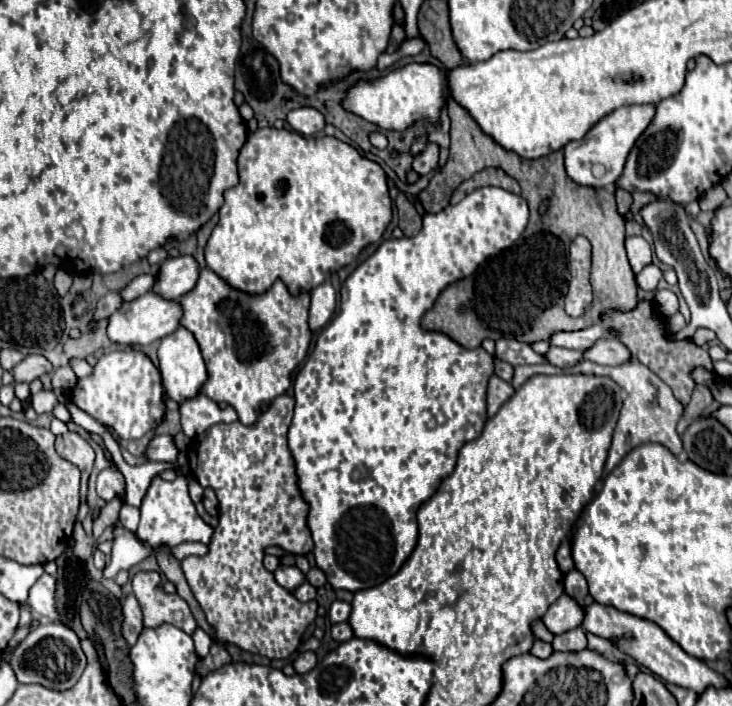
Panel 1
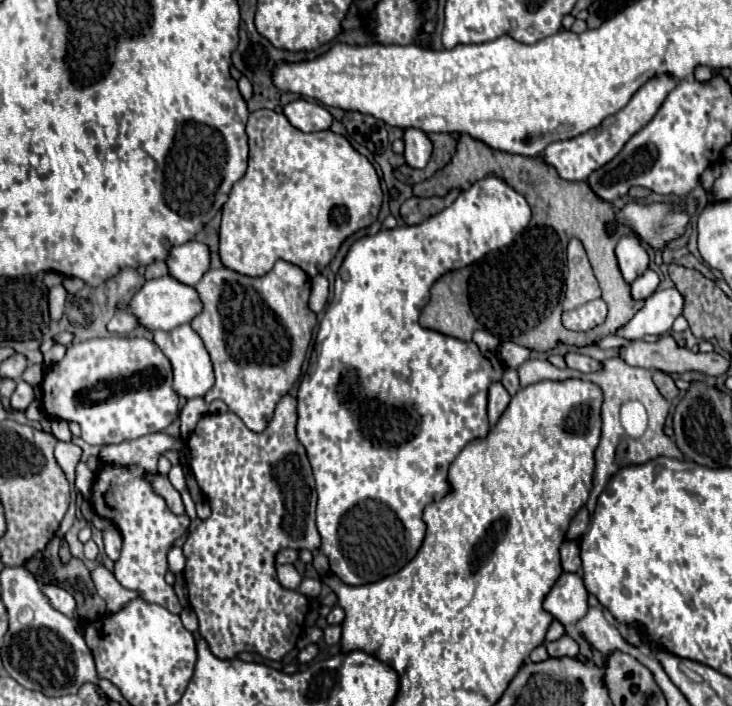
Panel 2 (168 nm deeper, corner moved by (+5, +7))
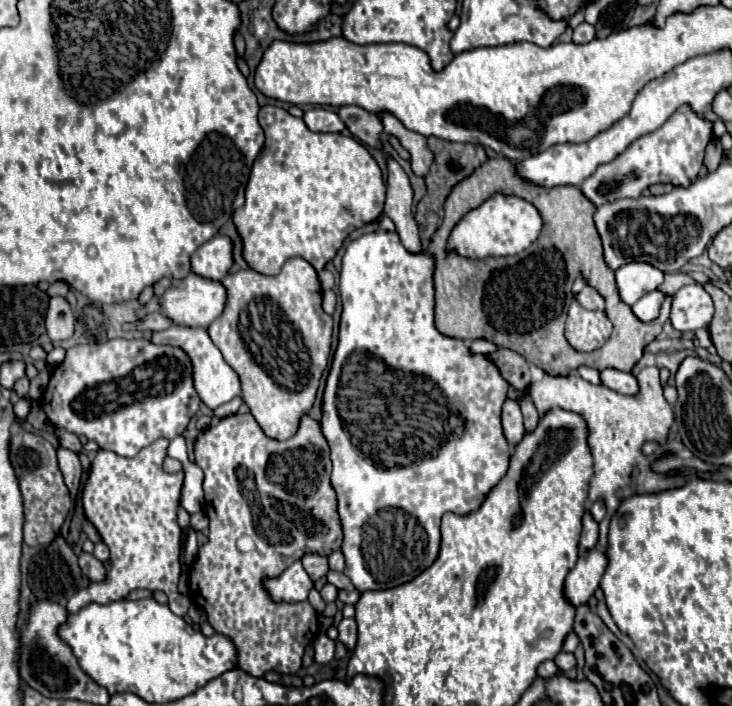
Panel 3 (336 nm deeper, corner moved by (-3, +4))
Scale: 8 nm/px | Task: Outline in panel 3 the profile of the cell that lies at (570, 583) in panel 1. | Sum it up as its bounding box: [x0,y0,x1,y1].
[580,510,598,550]

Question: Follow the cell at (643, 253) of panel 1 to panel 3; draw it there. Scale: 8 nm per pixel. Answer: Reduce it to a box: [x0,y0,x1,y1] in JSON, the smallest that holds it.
[616,264,664,306]

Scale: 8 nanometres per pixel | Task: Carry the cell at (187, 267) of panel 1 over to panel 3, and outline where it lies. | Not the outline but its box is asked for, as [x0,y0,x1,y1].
[192,234,232,280]

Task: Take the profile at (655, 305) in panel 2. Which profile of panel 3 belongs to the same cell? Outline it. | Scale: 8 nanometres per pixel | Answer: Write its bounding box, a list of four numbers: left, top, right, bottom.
[672,284,714,332]

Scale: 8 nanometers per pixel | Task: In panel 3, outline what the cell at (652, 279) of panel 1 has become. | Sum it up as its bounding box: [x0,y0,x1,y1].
[632,290,664,322]

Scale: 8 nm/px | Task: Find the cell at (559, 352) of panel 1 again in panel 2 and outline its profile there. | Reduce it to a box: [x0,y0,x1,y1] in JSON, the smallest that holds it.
[564,351,600,373]

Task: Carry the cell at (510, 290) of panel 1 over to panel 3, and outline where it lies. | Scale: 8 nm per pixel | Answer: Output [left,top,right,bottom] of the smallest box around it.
[426,158,672,376]

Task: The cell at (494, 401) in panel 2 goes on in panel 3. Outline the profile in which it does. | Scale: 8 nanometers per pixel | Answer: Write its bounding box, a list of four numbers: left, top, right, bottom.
[502,400,524,448]

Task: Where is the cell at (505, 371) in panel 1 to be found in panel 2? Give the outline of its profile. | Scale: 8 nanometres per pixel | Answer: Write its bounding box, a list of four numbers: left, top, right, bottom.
[500,367,520,395]

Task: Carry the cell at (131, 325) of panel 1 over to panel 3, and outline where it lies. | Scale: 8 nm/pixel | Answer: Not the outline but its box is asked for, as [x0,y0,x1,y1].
[160,272,226,328]

